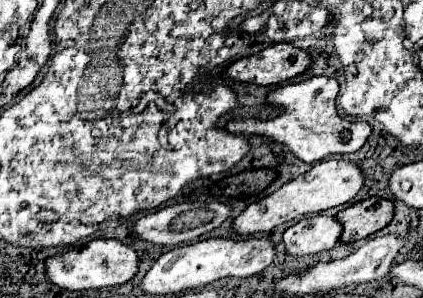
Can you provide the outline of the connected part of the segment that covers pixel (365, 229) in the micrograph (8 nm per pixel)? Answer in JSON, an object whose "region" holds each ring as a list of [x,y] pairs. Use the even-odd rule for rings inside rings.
{"region":[[[382,197],[362,199],[346,209],[342,209],[336,219],[342,225],[340,243],[352,243],[364,239],[390,223],[394,215],[394,205]]]}

